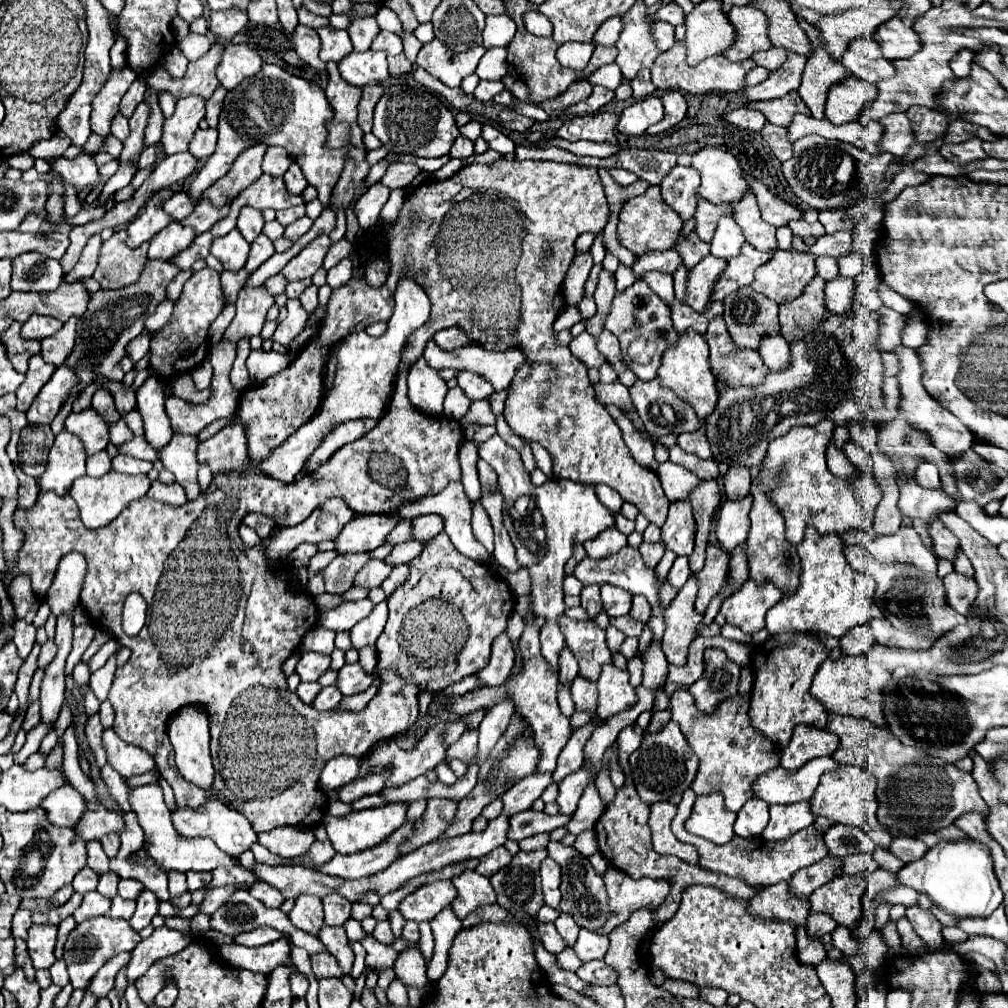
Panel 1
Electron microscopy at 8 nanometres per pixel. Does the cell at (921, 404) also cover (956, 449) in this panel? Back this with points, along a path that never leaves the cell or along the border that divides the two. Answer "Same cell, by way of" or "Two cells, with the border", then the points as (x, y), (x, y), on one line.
Same cell, by way of (941, 433)

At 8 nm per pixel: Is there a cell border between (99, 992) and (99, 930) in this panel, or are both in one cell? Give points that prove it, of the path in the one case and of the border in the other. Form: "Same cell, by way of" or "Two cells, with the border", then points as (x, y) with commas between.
Two cells, with the border (86, 990), (92, 978), (96, 976), (97, 971), (104, 968), (113, 957), (121, 953), (131, 952)

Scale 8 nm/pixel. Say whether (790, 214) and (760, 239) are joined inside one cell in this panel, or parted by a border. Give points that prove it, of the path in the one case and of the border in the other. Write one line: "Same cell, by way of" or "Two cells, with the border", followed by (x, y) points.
Two cells, with the border (749, 190), (757, 198), (762, 218), (776, 228)

